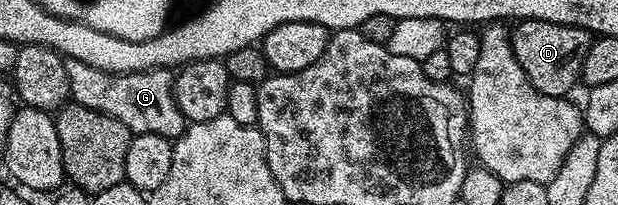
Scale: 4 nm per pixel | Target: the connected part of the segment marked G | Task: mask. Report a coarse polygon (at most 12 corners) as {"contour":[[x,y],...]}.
{"contour":[[65,58],[76,104],[134,135],[176,139],[187,122],[174,70],[99,71]]}

